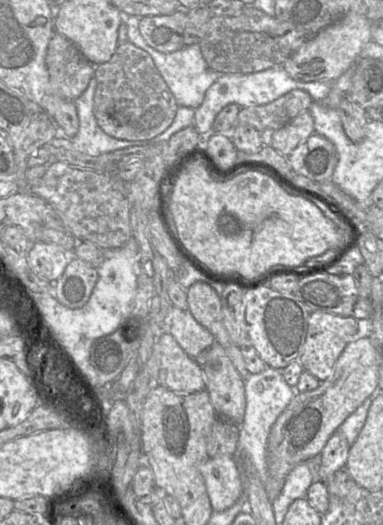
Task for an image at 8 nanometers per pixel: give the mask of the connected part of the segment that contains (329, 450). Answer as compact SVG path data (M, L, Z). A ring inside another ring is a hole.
M340 430L336 431L327 441L320 453L321 465L319 478L326 485L326 480L335 472L345 468L350 446Z

